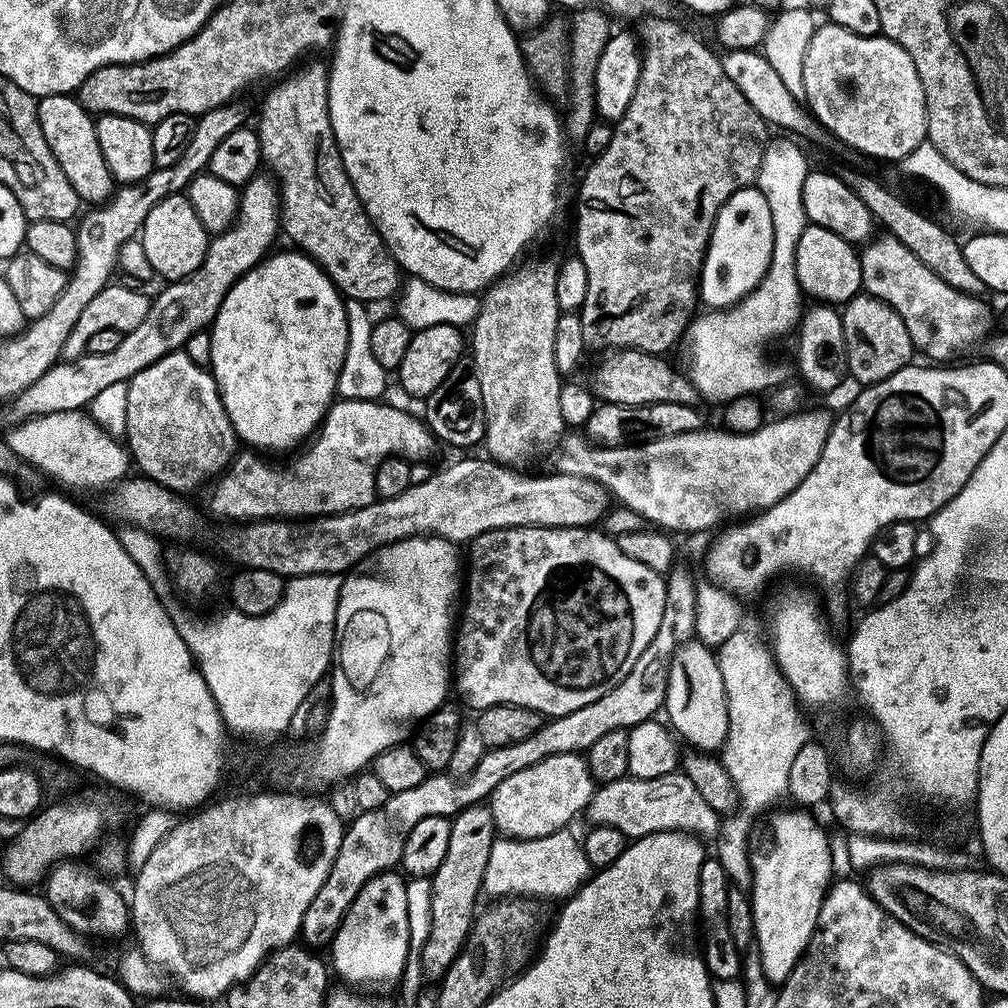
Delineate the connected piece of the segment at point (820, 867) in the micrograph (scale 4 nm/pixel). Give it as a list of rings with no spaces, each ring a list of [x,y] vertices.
[[[796,810],[800,812],[780,812],[772,820],[772,837],[769,840],[764,840],[760,845],[755,845],[752,857],[752,887],[751,887],[751,902],[753,910],[753,922],[755,924],[756,939],[755,947],[758,949],[760,958],[760,967],[762,975],[773,986],[783,986],[787,984],[790,974],[798,966],[798,962],[804,959],[804,954],[807,952],[810,942],[814,938],[814,930],[818,926],[818,918],[820,917],[820,908],[824,905],[824,900],[828,897],[828,890],[834,883],[834,873],[832,869],[832,854],[830,846],[830,836],[820,829],[820,824],[815,820],[813,813],[808,810]]]

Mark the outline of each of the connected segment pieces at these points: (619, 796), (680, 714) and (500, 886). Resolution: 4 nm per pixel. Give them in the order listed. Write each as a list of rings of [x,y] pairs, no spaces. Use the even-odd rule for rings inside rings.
[[[683,772],[664,775],[656,780],[640,780],[629,776],[616,783],[603,785],[593,798],[586,818],[593,827],[616,829],[630,840],[668,832],[714,838],[719,835],[721,826],[721,817]]]
[[[699,642],[685,643],[676,653],[668,675],[664,712],[673,731],[704,754],[719,753],[729,734],[729,704],[722,667],[715,653]]]
[[[565,830],[541,840],[497,839],[486,870],[486,881],[496,884],[497,897],[564,902],[575,896],[588,883],[594,869],[586,858],[583,843],[570,833]]]

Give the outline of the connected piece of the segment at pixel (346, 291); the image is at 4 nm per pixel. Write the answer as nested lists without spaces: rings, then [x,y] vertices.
[[[320,58],[309,59],[291,74],[285,75],[275,85],[277,88],[265,98],[264,113],[258,123],[262,160],[267,167],[269,164],[273,168],[271,171],[278,181],[278,191],[282,197],[282,228],[286,236],[288,232],[289,238],[300,247],[297,249],[311,256],[348,300],[361,300],[363,304],[375,306],[379,300],[388,300],[397,289],[397,292],[401,289],[402,269],[360,203],[352,179],[348,176],[344,154],[336,141],[328,109],[330,68],[325,61],[323,64],[316,59]]]

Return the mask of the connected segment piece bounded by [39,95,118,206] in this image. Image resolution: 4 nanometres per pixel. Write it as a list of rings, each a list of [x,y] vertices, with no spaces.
[[[75,95],[46,96],[39,101],[40,125],[46,134],[50,150],[58,158],[70,186],[80,195],[85,205],[103,206],[113,197],[118,188],[112,179],[112,171],[102,154],[100,139],[96,133],[96,120],[87,112]]]

